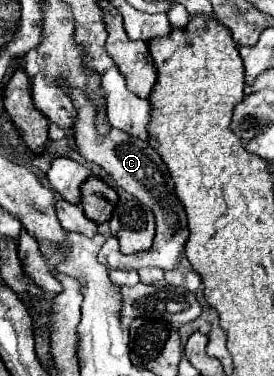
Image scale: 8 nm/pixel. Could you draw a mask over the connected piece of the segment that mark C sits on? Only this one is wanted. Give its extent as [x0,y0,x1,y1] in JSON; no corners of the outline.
[67,87,189,271]

